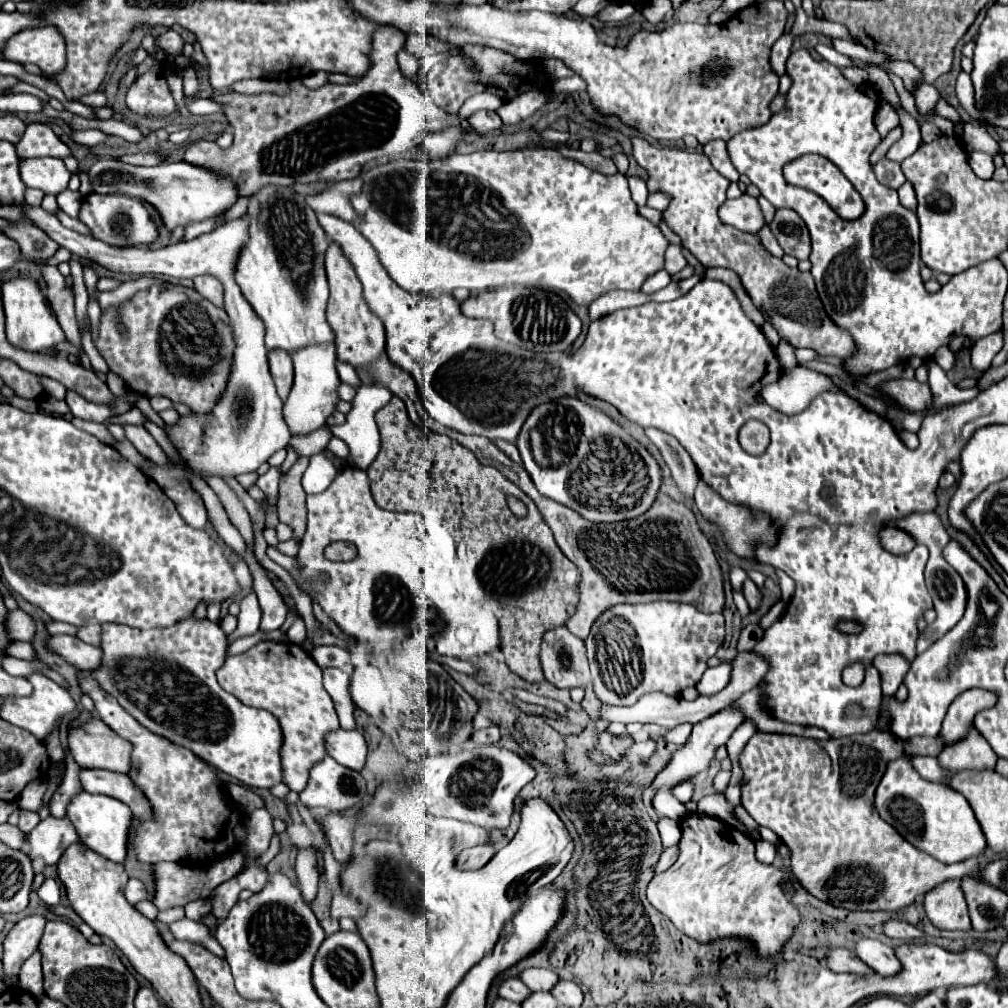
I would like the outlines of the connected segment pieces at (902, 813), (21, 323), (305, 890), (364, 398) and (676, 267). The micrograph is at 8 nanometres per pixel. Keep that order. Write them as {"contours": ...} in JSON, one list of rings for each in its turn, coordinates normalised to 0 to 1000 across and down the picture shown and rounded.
{"contours":[[[[908,731],[898,737],[898,749],[882,757],[868,789],[868,801],[872,809],[886,818],[906,840],[918,844],[936,856],[951,856],[961,850],[967,850],[979,842],[977,828],[973,824],[967,807],[959,793],[943,785],[934,777],[926,777],[916,773],[910,765],[906,765],[902,751],[904,749],[930,749],[936,743],[936,735],[932,731]]],[[[21,275],[11,277],[1,283],[1,289],[3,289],[7,336],[13,344],[37,350],[37,348],[43,348],[43,346],[49,346],[49,344],[55,344],[55,342],[66,338],[57,316],[47,307],[41,287],[37,285],[37,281],[33,277],[21,277]]],[[[299,840],[295,842],[293,852],[293,866],[297,870],[297,882],[305,896],[309,896],[314,888],[314,874],[316,874],[316,862],[314,862],[314,842],[313,840]]],[[[370,378],[370,380],[362,382],[362,384],[356,384],[356,386],[354,386],[354,392],[352,392],[352,396],[350,396],[350,406],[348,406],[346,412],[344,412],[344,418],[342,418],[340,422],[336,422],[336,424],[328,424],[328,430],[330,430],[332,434],[340,436],[340,438],[346,441],[346,445],[348,445],[348,451],[344,453],[346,461],[356,463],[356,465],[364,465],[364,463],[368,461],[368,457],[374,453],[374,449],[376,449],[376,439],[378,439],[378,438],[376,438],[376,426],[374,426],[374,420],[372,420],[370,412],[372,412],[372,408],[376,408],[382,400],[386,400],[388,394],[390,394],[390,390],[388,390],[384,384],[380,384],[378,380],[374,380],[374,378]]],[[[664,243],[662,251],[660,251],[660,267],[662,267],[666,273],[670,273],[670,271],[674,271],[680,263],[682,263],[682,257],[678,255],[676,247],[674,247],[672,243]]]]}

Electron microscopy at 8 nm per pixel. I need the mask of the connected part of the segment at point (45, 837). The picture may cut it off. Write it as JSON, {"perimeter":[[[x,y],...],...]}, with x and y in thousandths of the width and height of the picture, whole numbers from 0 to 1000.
{"perimeter":[[[49,809],[27,828],[25,846],[31,852],[43,850],[47,858],[55,858],[59,850],[64,846],[64,842],[74,836],[80,836],[80,832],[76,832],[76,826],[72,824],[68,813],[53,813]]]}

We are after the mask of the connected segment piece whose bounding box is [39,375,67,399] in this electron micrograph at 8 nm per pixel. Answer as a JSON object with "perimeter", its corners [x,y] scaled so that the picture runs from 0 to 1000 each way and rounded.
{"perimeter":[[[39,374],[41,376],[41,382],[45,384],[45,390],[47,392],[51,392],[51,394],[55,394],[55,396],[63,396],[64,394],[64,384],[61,382],[61,380],[57,380],[57,378],[53,378],[53,376],[47,376],[47,374]]]}

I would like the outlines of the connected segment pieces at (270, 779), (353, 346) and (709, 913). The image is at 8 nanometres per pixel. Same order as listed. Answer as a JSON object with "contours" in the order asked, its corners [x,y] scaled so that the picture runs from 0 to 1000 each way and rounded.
{"contours":[[[[193,610],[180,614],[180,618],[174,618],[172,622],[152,624],[132,624],[120,618],[104,618],[100,644],[102,660],[88,670],[92,670],[98,680],[108,686],[142,721],[174,739],[191,745],[197,753],[213,759],[245,781],[269,783],[271,779],[279,777],[281,729],[275,713],[267,705],[241,699],[229,688],[221,686],[213,674],[213,666],[221,660],[225,644],[225,632],[215,618],[207,616],[205,612],[195,614]]],[[[326,241],[322,251],[322,267],[326,273],[326,301],[324,301],[324,318],[332,330],[332,344],[334,344],[334,358],[346,360],[352,366],[364,364],[366,360],[372,360],[382,350],[382,326],[378,316],[374,316],[358,291],[358,281],[350,269],[350,263],[342,253],[338,253],[338,245],[332,241]]],[[[686,807],[676,813],[676,824],[674,852],[660,866],[646,872],[642,880],[644,896],[664,910],[674,924],[693,936],[705,936],[709,932],[737,932],[753,949],[767,951],[769,945],[783,936],[795,916],[793,904],[775,884],[775,864],[767,858],[753,856],[749,850],[749,834],[741,826],[715,813]]]]}

